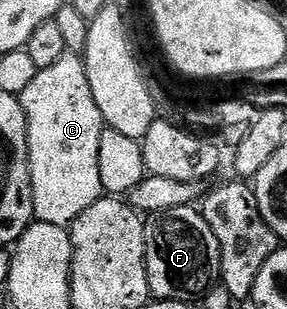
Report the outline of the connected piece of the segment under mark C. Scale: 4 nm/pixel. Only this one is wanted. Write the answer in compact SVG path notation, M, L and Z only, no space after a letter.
M66 52L50 68L38 71L34 81L27 85L19 98L28 117L34 218L40 223L68 228L103 195L99 176L99 142L105 126L99 107L95 105L95 97L92 96L84 60L76 52Z

